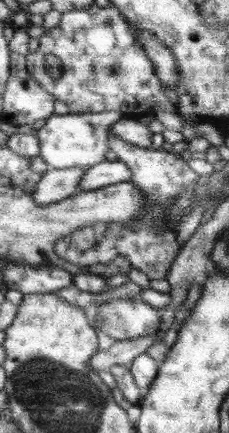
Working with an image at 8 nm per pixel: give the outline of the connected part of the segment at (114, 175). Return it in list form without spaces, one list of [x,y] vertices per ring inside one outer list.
[[[103,160],[91,166],[79,179],[75,193],[107,187],[116,183],[131,181],[131,170],[119,160]]]

